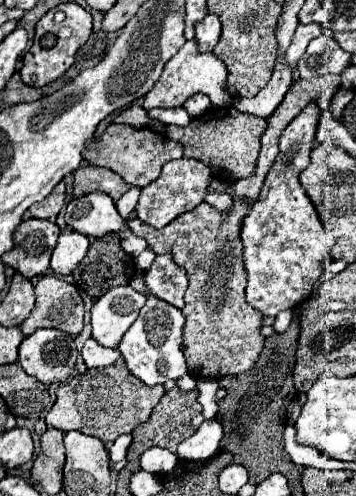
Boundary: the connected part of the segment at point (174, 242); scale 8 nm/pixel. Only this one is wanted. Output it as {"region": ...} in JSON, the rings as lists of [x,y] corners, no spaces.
{"region":[[[323,75],[309,81],[299,79],[291,85],[283,103],[267,121],[267,131],[261,137],[261,155],[255,173],[251,177],[233,183],[233,207],[227,213],[227,217],[223,217],[223,213],[219,213],[213,205],[201,203],[189,213],[183,213],[181,217],[171,221],[163,229],[149,227],[139,219],[131,219],[127,223],[129,229],[137,237],[143,237],[157,255],[171,251],[175,263],[185,267],[189,275],[185,307],[181,309],[185,315],[183,347],[185,347],[185,361],[187,361],[189,375],[195,379],[221,379],[227,375],[233,377],[241,375],[247,369],[251,369],[251,365],[255,365],[259,353],[263,351],[265,345],[265,337],[261,335],[263,317],[259,317],[259,313],[255,313],[255,309],[251,309],[251,305],[247,305],[245,301],[247,273],[245,273],[243,241],[241,241],[243,215],[249,213],[253,201],[259,199],[265,175],[279,153],[277,141],[283,129],[311,101],[315,101],[315,97],[323,93],[335,93],[337,87],[339,87],[339,75]]]}

